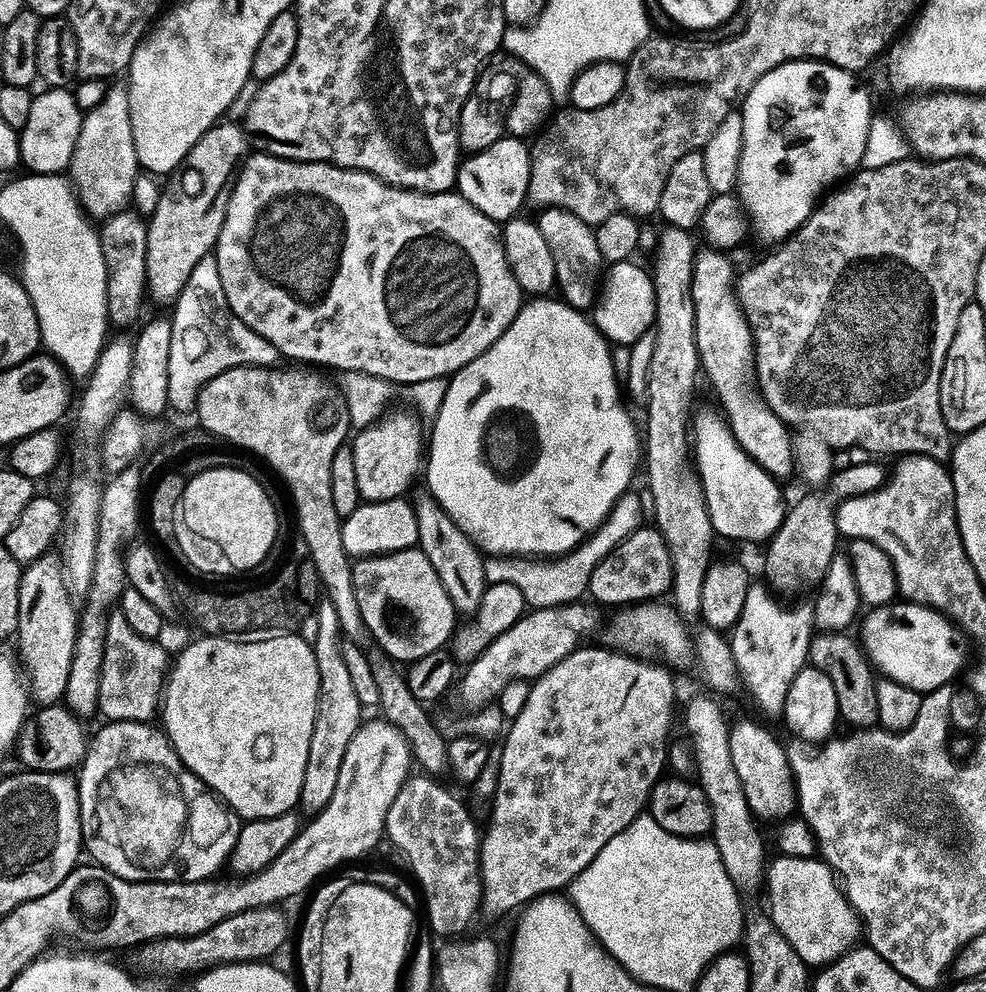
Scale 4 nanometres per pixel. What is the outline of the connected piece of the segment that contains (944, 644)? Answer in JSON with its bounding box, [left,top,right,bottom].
[864,602,965,694]

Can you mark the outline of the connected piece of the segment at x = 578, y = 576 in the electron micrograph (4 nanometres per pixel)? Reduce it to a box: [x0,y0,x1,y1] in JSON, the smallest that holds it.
[497,544,594,610]

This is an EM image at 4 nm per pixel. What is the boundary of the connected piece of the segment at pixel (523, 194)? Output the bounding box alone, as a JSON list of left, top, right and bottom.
[458,138,532,217]

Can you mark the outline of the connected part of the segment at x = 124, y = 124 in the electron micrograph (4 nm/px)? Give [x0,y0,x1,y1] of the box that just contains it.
[70,88,138,221]

